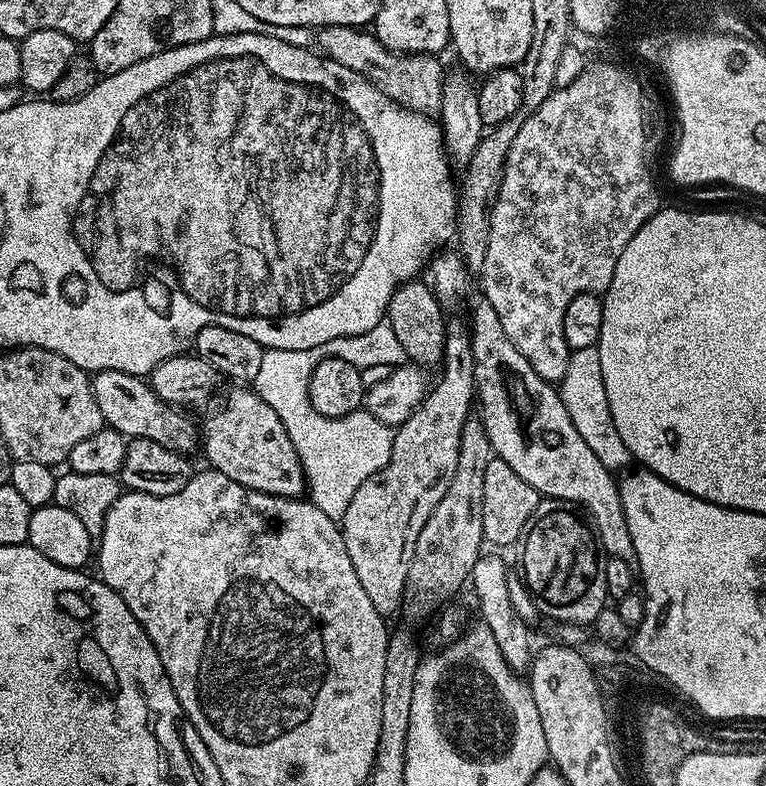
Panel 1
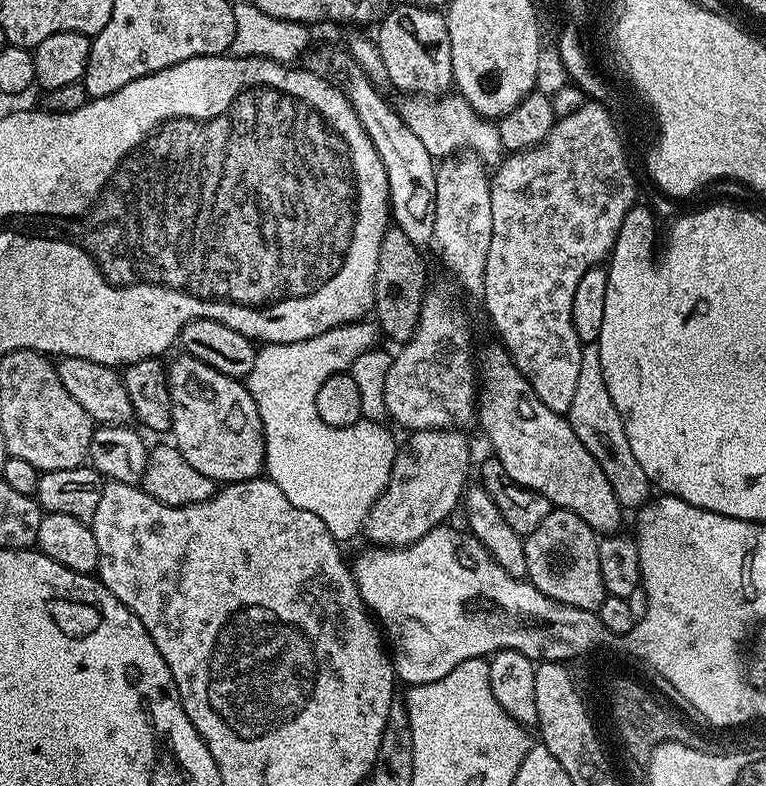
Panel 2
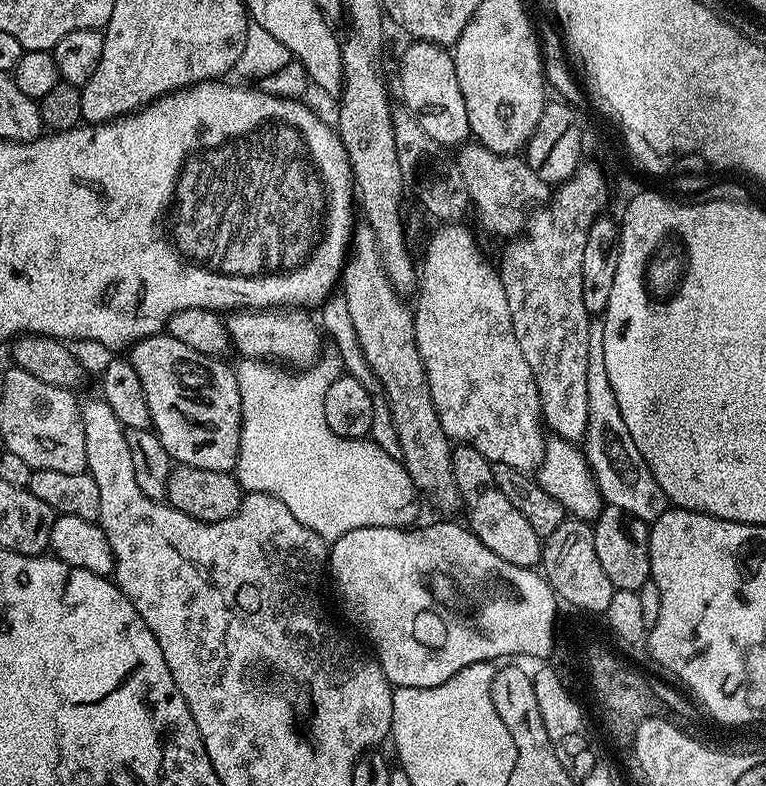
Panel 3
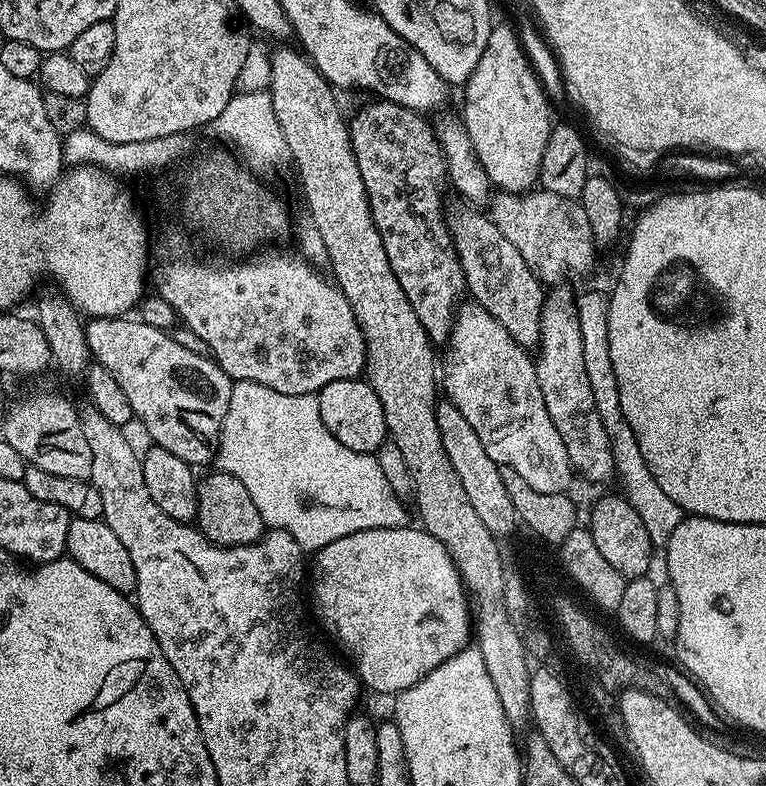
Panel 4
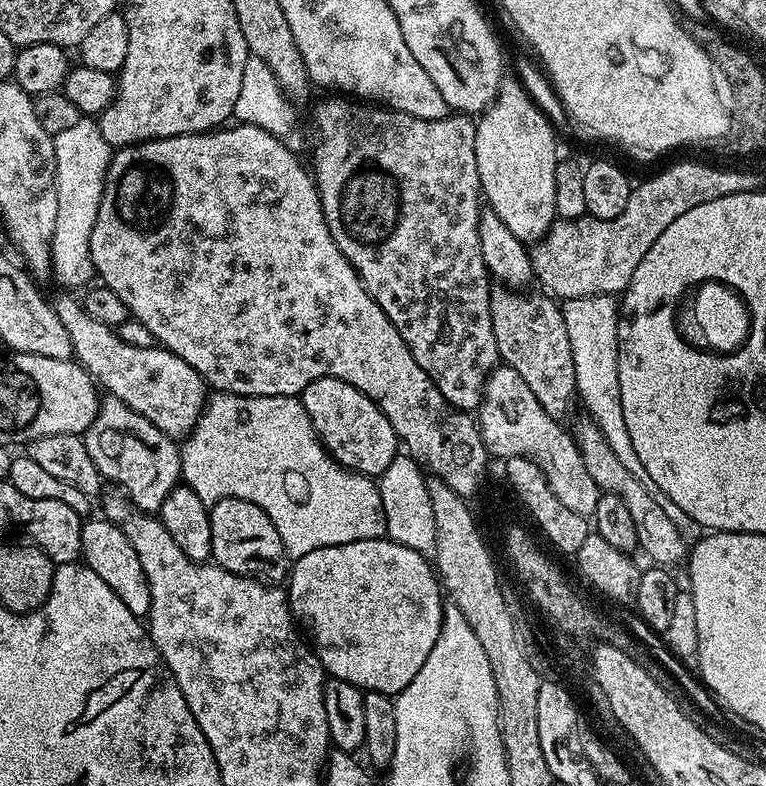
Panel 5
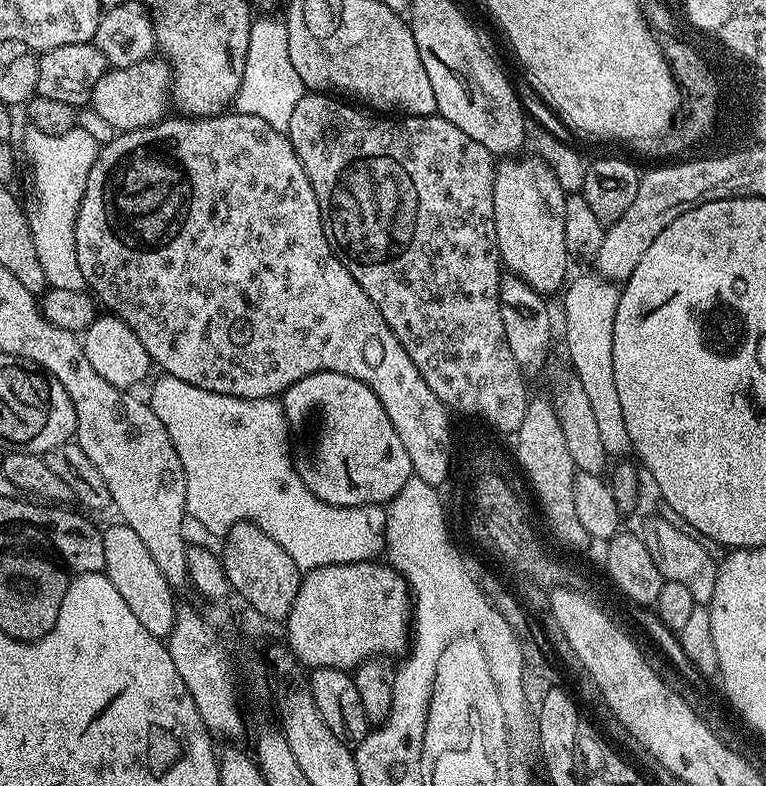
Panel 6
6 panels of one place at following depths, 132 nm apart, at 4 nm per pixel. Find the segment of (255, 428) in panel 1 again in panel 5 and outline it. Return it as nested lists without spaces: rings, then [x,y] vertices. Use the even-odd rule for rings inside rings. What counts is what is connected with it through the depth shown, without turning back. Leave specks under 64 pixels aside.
[[[60,296],[53,299],[51,305],[62,326],[66,326],[66,334],[70,334],[75,359],[107,395],[117,396],[130,406],[130,410],[138,410],[142,418],[150,418],[150,422],[167,436],[187,437],[210,395],[198,370],[194,370],[190,362],[182,362],[178,354],[159,346],[143,348],[123,340],[117,329],[109,328],[98,318],[90,318],[77,297],[75,300],[72,296]]]

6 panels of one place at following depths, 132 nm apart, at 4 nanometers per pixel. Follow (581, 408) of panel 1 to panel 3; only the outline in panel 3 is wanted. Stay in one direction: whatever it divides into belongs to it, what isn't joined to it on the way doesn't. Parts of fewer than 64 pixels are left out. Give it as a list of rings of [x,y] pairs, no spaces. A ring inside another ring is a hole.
[[[596,318],[588,325],[588,333],[590,334],[590,354],[586,362],[586,406],[588,407],[588,425],[586,426],[586,434],[582,441],[582,451],[588,465],[592,468],[592,476],[596,480],[596,485],[600,491],[600,496],[607,506],[618,506],[618,510],[626,510],[626,514],[634,514],[634,518],[645,522],[657,520],[662,513],[667,512],[670,507],[670,501],[666,498],[666,494],[660,487],[656,485],[656,479],[650,474],[650,470],[646,466],[646,462],[642,458],[642,454],[638,454],[638,446],[634,446],[634,438],[630,438],[630,430],[626,430],[626,422],[622,422],[622,410],[618,410],[618,398],[614,398],[614,390],[610,390],[610,378],[606,378],[606,358],[602,358],[602,330],[604,329],[603,319]]]

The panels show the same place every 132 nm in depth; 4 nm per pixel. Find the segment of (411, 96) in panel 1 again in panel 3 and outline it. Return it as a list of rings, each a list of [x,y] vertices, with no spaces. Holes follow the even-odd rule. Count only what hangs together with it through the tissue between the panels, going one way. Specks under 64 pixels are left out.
[[[475,142],[465,143],[456,154],[456,169],[462,174],[462,182],[466,182],[471,207],[480,211],[481,222],[494,235],[503,238],[523,233],[530,209],[537,202],[547,201],[550,196],[549,185],[544,184],[542,178],[534,174],[534,170],[530,170],[527,159],[516,154],[500,156],[494,150]]]

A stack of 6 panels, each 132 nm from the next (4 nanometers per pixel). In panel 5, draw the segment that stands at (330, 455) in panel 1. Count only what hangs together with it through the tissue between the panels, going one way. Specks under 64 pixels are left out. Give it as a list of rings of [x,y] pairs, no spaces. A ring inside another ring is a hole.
[[[229,392],[209,395],[198,422],[192,425],[192,431],[188,433],[180,448],[180,475],[183,483],[188,484],[190,490],[194,490],[194,494],[198,494],[198,498],[202,498],[202,502],[209,506],[222,498],[242,498],[254,502],[254,506],[262,509],[266,518],[274,522],[274,530],[278,530],[278,538],[282,538],[284,550],[292,558],[310,554],[310,550],[322,550],[322,546],[342,546],[346,542],[379,540],[386,533],[386,518],[377,481],[373,477],[363,476],[360,472],[349,472],[328,455],[324,444],[316,437],[314,426],[304,409],[303,399],[295,396],[235,396]]]

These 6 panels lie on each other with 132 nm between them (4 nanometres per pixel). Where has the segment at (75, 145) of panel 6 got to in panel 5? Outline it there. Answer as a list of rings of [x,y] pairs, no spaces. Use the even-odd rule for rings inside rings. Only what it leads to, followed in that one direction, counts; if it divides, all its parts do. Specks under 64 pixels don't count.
[[[82,116],[75,126],[53,137],[55,142],[55,192],[58,194],[57,221],[51,238],[53,279],[64,286],[85,287],[95,279],[95,268],[89,258],[90,233],[104,193],[105,174],[113,149],[102,138],[99,123]]]

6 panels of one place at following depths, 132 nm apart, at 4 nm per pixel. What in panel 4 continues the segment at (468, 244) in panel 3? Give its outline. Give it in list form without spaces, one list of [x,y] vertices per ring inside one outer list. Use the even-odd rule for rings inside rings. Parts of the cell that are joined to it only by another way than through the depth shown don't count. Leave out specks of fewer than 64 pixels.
[[[475,302],[461,303],[456,309],[447,348],[448,353],[442,356],[443,395],[474,426],[486,454],[496,464],[510,466],[542,494],[567,493],[574,481],[572,463],[566,458],[566,446],[562,446],[554,422],[550,422],[533,357],[510,338],[494,314]]]

